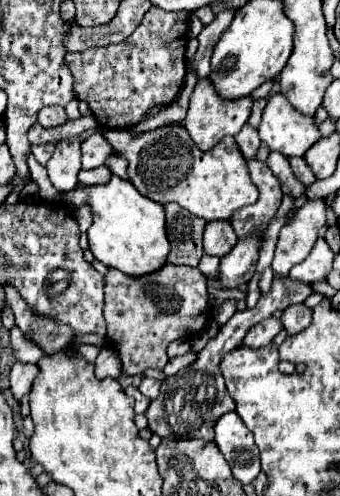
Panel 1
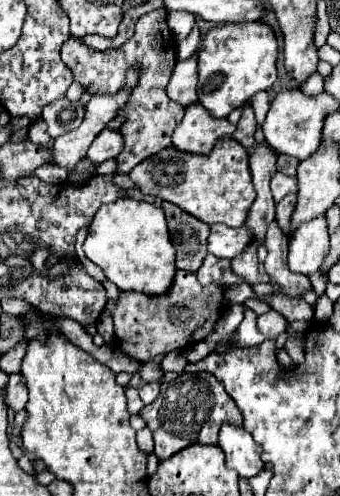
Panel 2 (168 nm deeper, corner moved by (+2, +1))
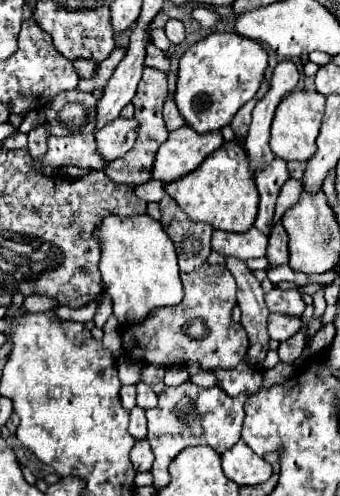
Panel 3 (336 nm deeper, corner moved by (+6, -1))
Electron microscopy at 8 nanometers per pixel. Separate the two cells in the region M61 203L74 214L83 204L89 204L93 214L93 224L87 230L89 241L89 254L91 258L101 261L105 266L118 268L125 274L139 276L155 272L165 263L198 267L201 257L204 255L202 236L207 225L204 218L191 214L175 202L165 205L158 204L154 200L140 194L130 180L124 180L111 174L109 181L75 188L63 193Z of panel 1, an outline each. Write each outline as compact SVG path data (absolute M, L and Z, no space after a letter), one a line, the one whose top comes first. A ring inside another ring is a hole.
M111 174L105 183L78 187L62 195L62 205L73 214L83 204L91 208L93 224L87 230L91 258L133 277L155 272L166 263L171 246L167 239L164 205L140 194L130 180Z
M175 202L164 205L164 214L167 239L171 246L166 263L198 267L204 255L202 236L207 221Z

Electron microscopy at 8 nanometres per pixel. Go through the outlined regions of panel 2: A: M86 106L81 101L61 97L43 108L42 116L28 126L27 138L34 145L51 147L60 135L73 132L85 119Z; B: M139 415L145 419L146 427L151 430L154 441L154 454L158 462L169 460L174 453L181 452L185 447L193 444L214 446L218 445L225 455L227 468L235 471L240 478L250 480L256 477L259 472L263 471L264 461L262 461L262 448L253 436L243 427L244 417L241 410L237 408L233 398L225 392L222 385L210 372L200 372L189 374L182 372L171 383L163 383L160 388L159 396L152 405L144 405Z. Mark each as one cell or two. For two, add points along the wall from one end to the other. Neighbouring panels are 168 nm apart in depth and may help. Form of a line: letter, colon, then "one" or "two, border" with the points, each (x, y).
A: two, border (42, 116), (41, 118), (46, 124), (48, 135), (53, 140)
B: two, border (242, 426), (225, 423), (217, 435), (218, 444)

